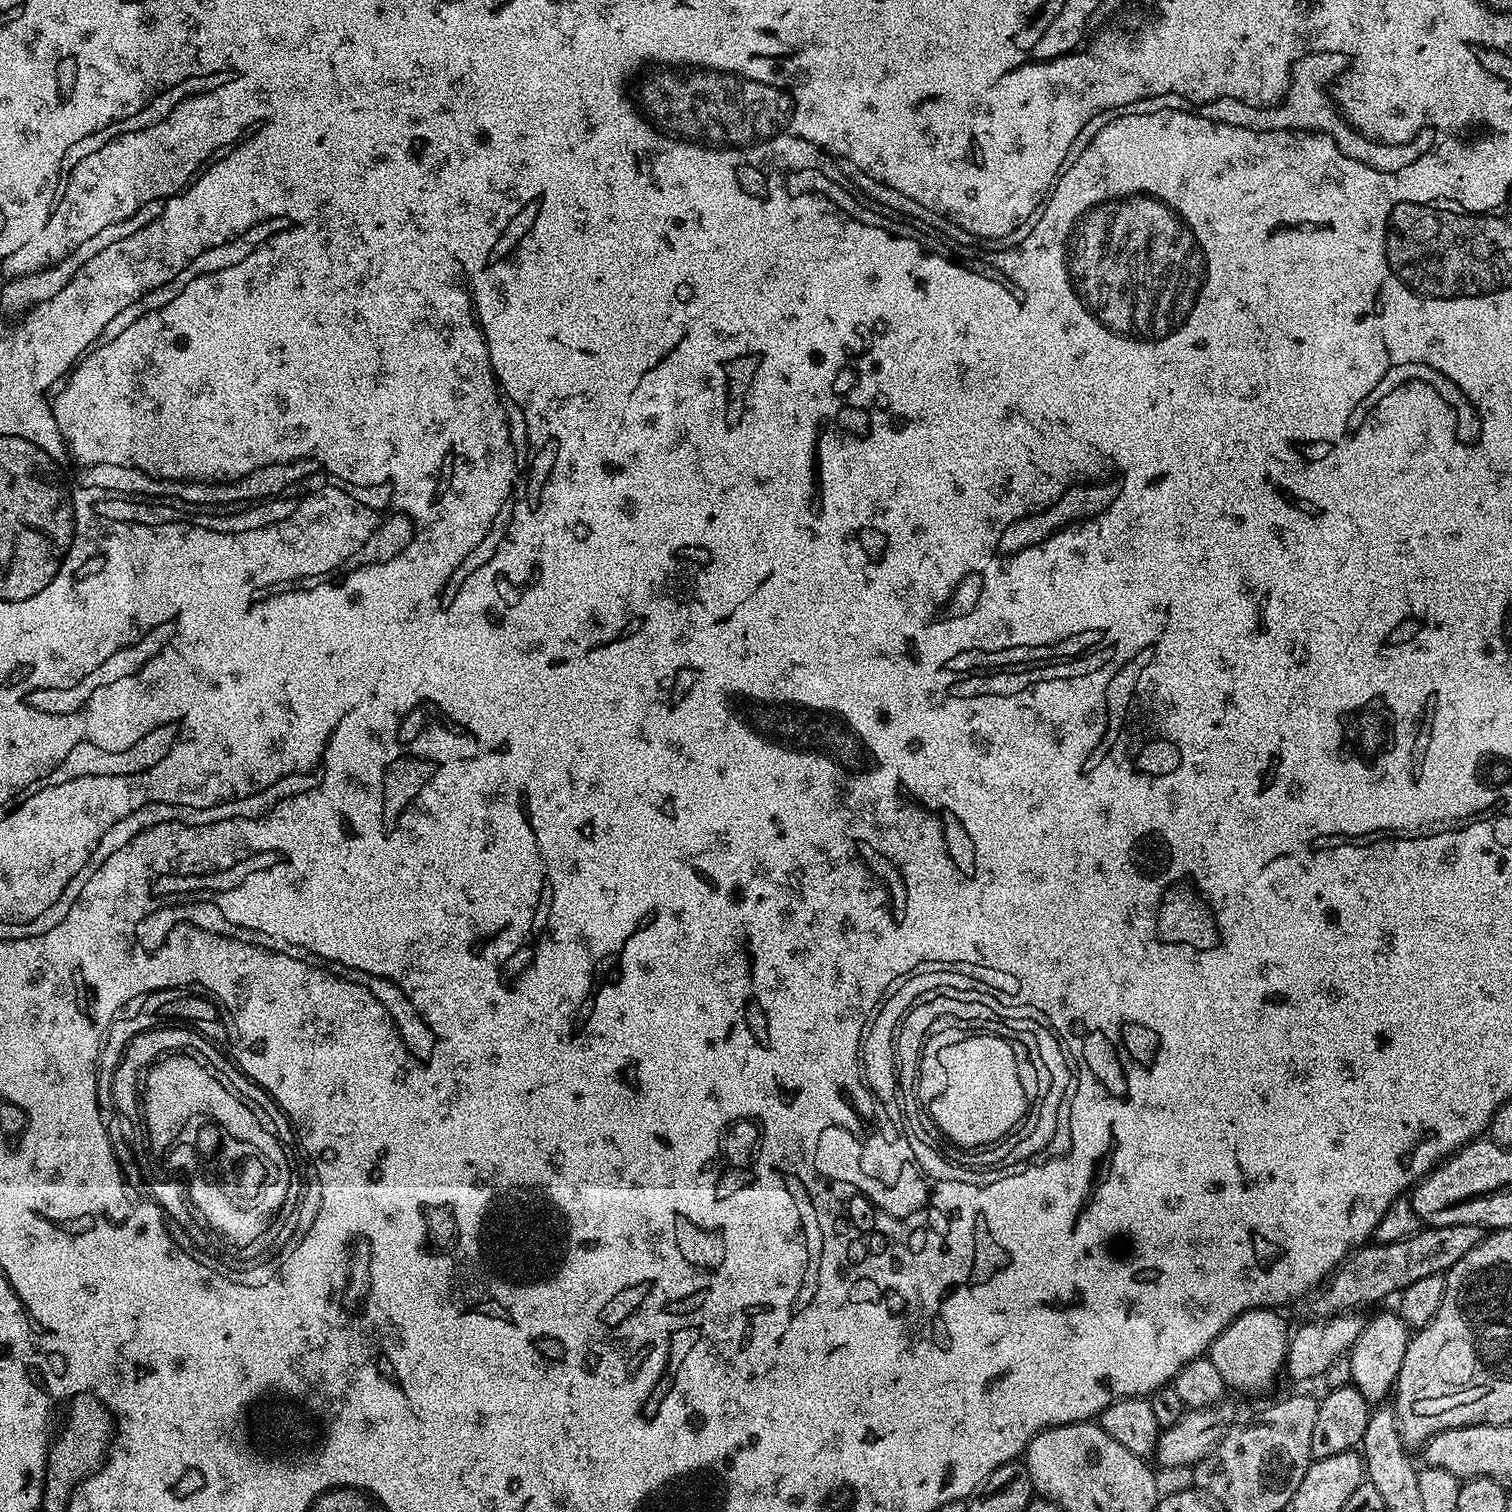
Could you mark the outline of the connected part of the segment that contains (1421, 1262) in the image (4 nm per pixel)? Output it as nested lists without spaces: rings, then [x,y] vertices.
[[[1474,1226],[1425,1227],[1409,1240],[1389,1244],[1369,1243],[1361,1246],[1328,1277],[1326,1283],[1311,1297],[1315,1315],[1320,1318],[1338,1316],[1341,1312],[1359,1309],[1359,1304],[1372,1304],[1375,1300],[1395,1297],[1418,1278],[1447,1274],[1482,1239],[1481,1229]]]

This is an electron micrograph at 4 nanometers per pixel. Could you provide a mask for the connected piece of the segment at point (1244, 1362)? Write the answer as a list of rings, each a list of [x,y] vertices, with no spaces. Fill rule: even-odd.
[[[1255,1308],[1249,1312],[1243,1312],[1214,1342],[1209,1346],[1206,1356],[1214,1362],[1214,1367],[1218,1369],[1218,1374],[1222,1374],[1222,1382],[1229,1389],[1236,1392],[1264,1392],[1276,1380],[1279,1372],[1283,1373],[1288,1359],[1288,1341],[1290,1339],[1290,1328],[1284,1325],[1284,1320],[1280,1317],[1279,1311],[1270,1308]]]

